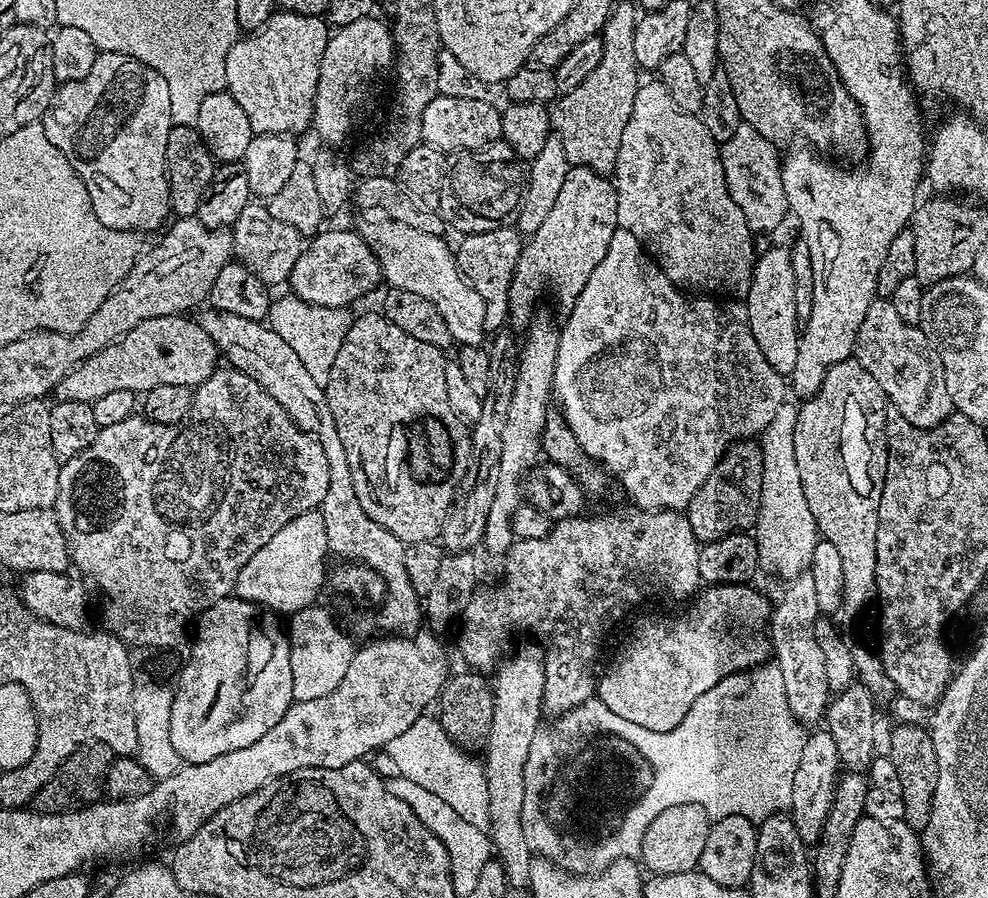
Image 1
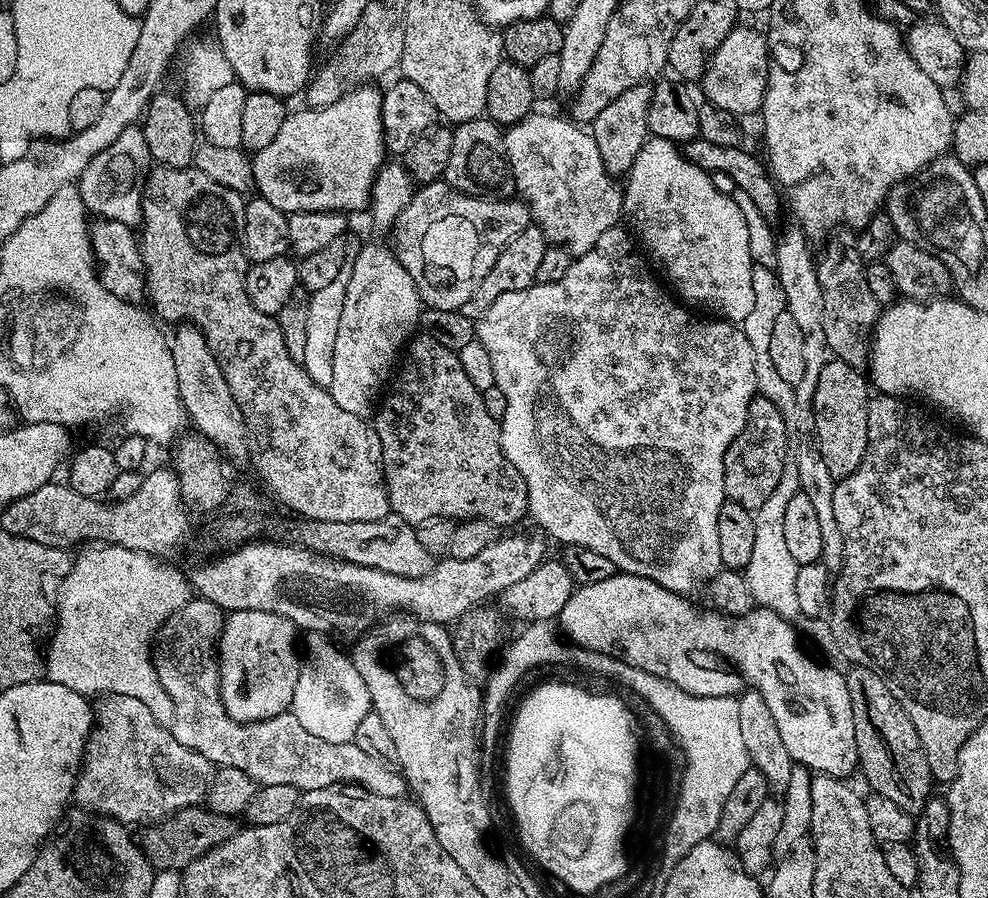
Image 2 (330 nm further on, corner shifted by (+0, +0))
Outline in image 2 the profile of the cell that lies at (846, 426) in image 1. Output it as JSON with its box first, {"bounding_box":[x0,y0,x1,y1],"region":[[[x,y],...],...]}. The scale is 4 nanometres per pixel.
{"bounding_box":[812,358,870,477],"region":[[[830,358],[826,366],[822,366],[822,374],[818,374],[818,388],[814,390],[812,410],[816,444],[820,448],[826,467],[834,477],[849,476],[858,466],[858,462],[862,462],[862,454],[866,454],[869,399],[870,384],[861,369],[852,368],[846,362],[835,358]]]}

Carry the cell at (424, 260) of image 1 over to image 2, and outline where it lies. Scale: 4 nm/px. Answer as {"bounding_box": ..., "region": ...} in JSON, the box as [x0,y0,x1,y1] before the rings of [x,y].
{"bounding_box":[475,226,758,597],"region":[[[617,226],[606,230],[606,234],[598,238],[589,252],[571,261],[561,281],[534,283],[526,290],[514,290],[499,296],[484,311],[484,315],[475,321],[476,339],[486,346],[486,350],[490,350],[496,385],[502,394],[506,394],[506,414],[502,421],[500,445],[505,458],[514,466],[514,470],[518,470],[518,474],[522,474],[522,482],[526,482],[528,516],[540,523],[539,531],[545,537],[553,536],[560,546],[573,544],[585,547],[602,554],[613,563],[616,570],[650,578],[666,590],[691,597],[692,592],[698,591],[703,584],[705,587],[722,571],[718,550],[718,510],[722,510],[726,503],[724,455],[746,426],[748,407],[758,394],[754,352],[750,342],[746,342],[743,327],[719,318],[705,318],[677,302],[667,291],[664,293],[660,289],[661,281],[648,273],[649,265],[646,260],[644,265],[635,247],[637,245],[627,227]]]}

